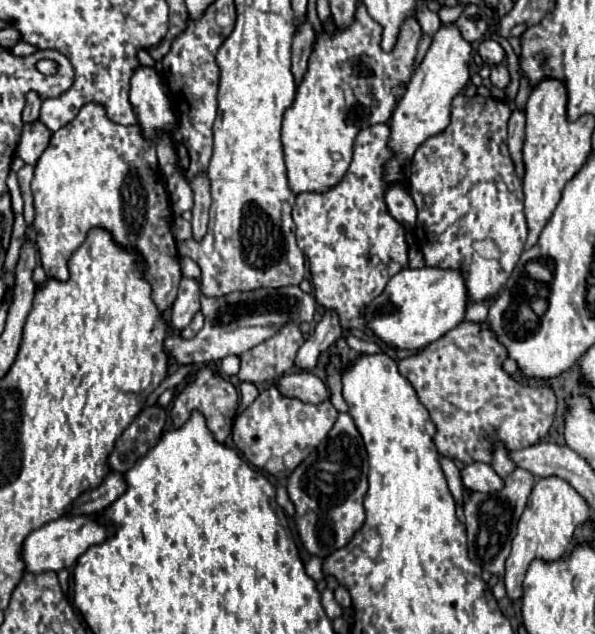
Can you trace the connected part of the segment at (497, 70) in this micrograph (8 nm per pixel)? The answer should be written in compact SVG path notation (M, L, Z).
M503 63L491 67L491 77L489 77L489 79L491 79L491 83L493 83L495 87L499 87L499 89L507 89L507 85L509 85L509 81L511 81L509 71L507 71L507 67L505 67Z

